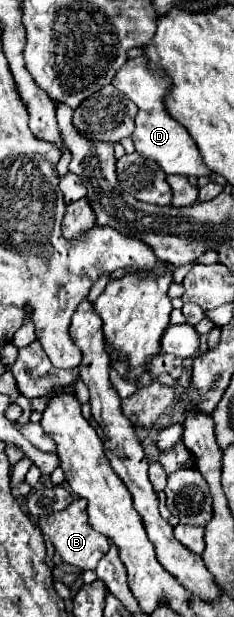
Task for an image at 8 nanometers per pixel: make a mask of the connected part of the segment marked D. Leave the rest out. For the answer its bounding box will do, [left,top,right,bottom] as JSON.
[113,57,211,175]

